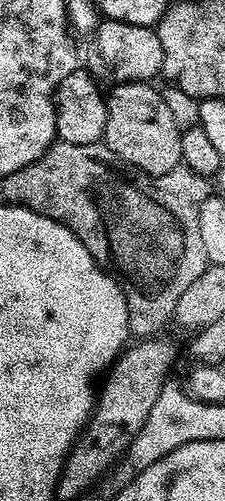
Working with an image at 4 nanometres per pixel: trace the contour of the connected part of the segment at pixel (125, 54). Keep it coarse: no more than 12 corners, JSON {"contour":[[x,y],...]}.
{"contour":[[103,18],[84,67],[99,84],[162,70],[154,27]]}

